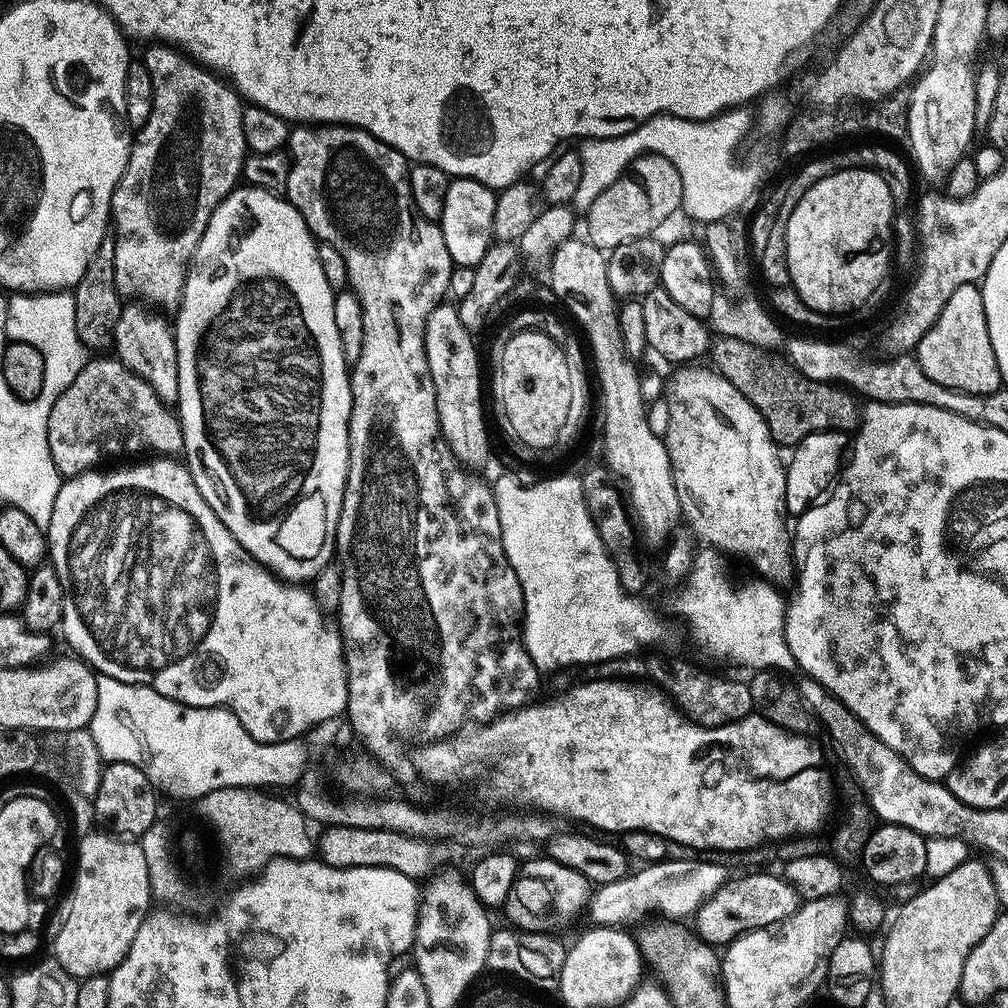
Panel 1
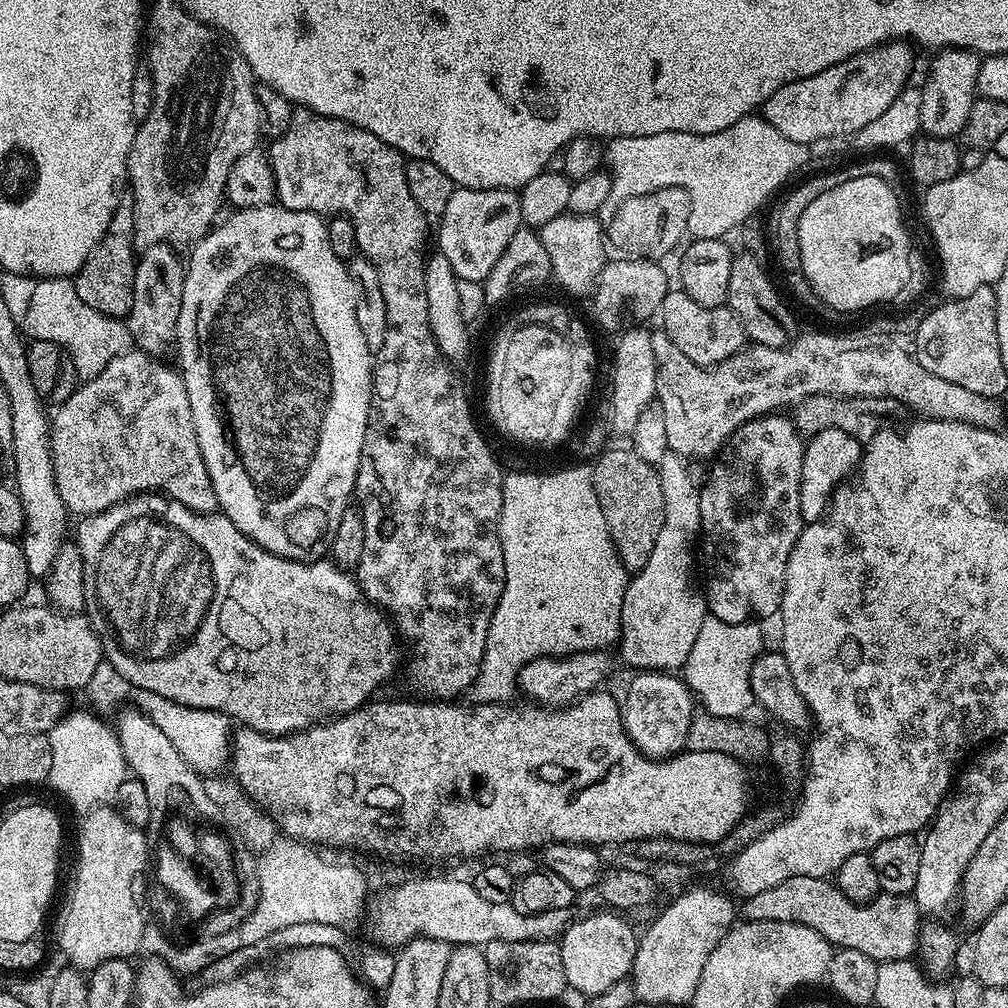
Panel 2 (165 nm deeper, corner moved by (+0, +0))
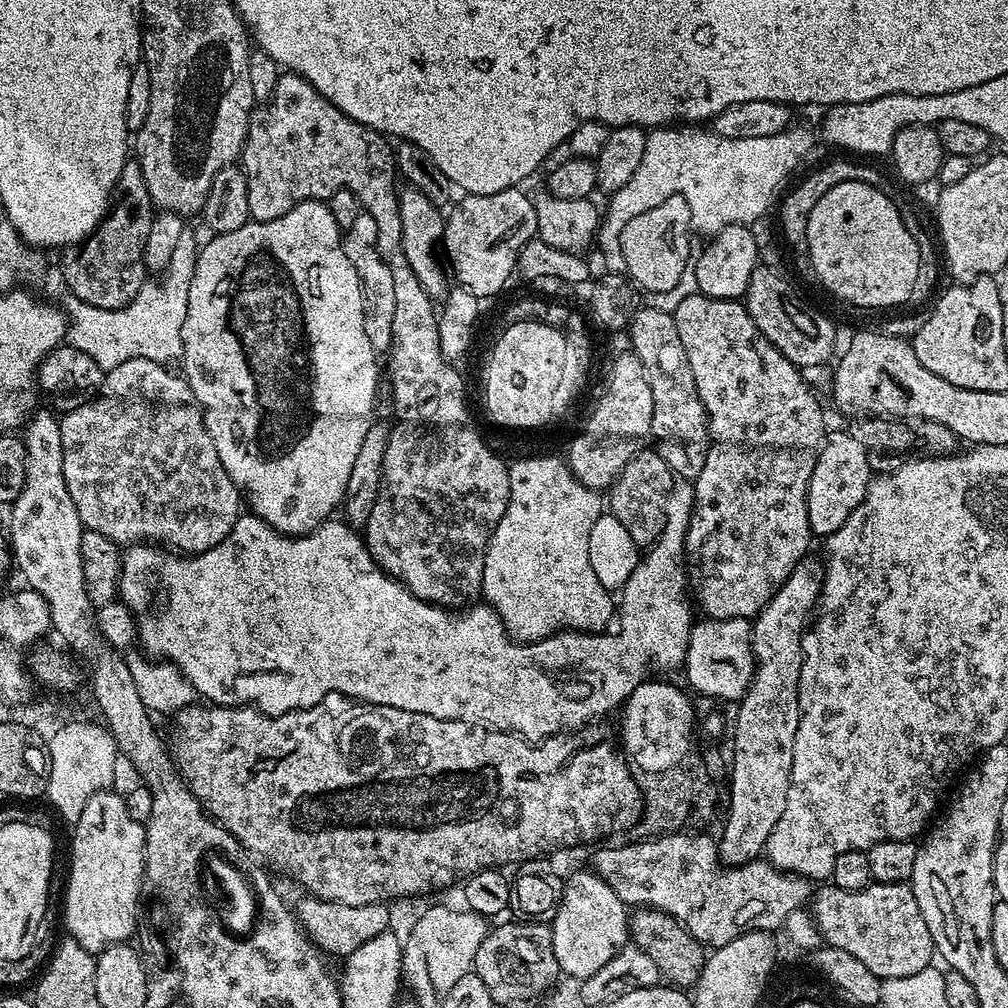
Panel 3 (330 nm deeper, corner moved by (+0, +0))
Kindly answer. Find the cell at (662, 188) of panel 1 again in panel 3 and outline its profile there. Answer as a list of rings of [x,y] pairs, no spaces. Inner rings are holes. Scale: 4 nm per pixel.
[[[671,196],[662,202],[662,206],[654,206],[654,210],[646,210],[646,214],[638,214],[638,218],[630,218],[626,230],[622,230],[620,249],[622,258],[626,258],[626,273],[641,289],[648,292],[668,292],[684,276],[684,267],[689,267],[688,232],[693,231],[690,206],[684,196]]]

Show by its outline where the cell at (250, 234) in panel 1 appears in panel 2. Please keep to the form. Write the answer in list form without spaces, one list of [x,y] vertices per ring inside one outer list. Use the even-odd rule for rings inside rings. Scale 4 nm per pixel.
[[[273,202],[266,206],[258,206],[257,208],[241,208],[233,211],[231,214],[233,216],[225,224],[223,222],[217,223],[209,231],[208,235],[195,241],[194,247],[191,249],[191,251],[193,250],[192,257],[187,257],[184,270],[184,285],[182,286],[182,310],[178,314],[178,326],[176,327],[175,347],[178,349],[178,352],[180,348],[178,371],[184,378],[186,394],[190,398],[190,410],[194,414],[194,430],[198,434],[198,446],[202,450],[202,458],[206,462],[206,470],[210,474],[210,482],[214,486],[214,494],[216,495],[216,503],[219,511],[226,518],[230,518],[230,522],[234,522],[234,526],[238,526],[238,530],[242,530],[242,534],[246,534],[259,548],[264,548],[267,552],[272,552],[274,555],[281,556],[287,560],[303,560],[308,562],[313,559],[314,553],[312,551],[323,540],[325,543],[331,537],[334,531],[334,514],[344,512],[350,507],[350,501],[353,499],[356,490],[356,475],[358,474],[360,455],[362,454],[362,446],[364,445],[364,435],[368,429],[368,412],[372,409],[374,354],[366,346],[366,338],[362,338],[362,329],[358,327],[356,287],[352,281],[352,276],[348,272],[347,263],[340,260],[338,254],[334,254],[334,246],[330,246],[327,223],[317,213],[290,210],[289,208],[280,207],[279,203]]]

